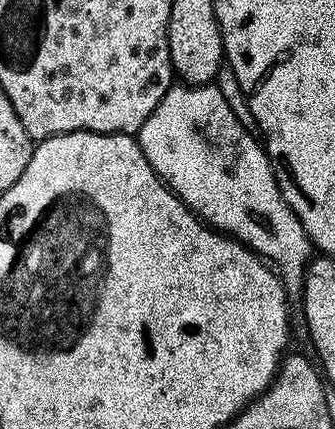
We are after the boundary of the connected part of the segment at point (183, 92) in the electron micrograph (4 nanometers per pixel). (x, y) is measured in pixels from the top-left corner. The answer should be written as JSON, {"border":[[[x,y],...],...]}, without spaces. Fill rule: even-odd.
{"border":[[[171,85],[164,100],[160,100],[148,120],[144,120],[136,141],[158,177],[191,212],[197,214],[206,225],[243,242],[249,250],[269,263],[282,279],[287,295],[301,295],[306,267],[312,261],[310,237],[304,232],[304,224],[300,224],[296,212],[292,212],[280,192],[265,145],[236,118],[218,85]]]}

